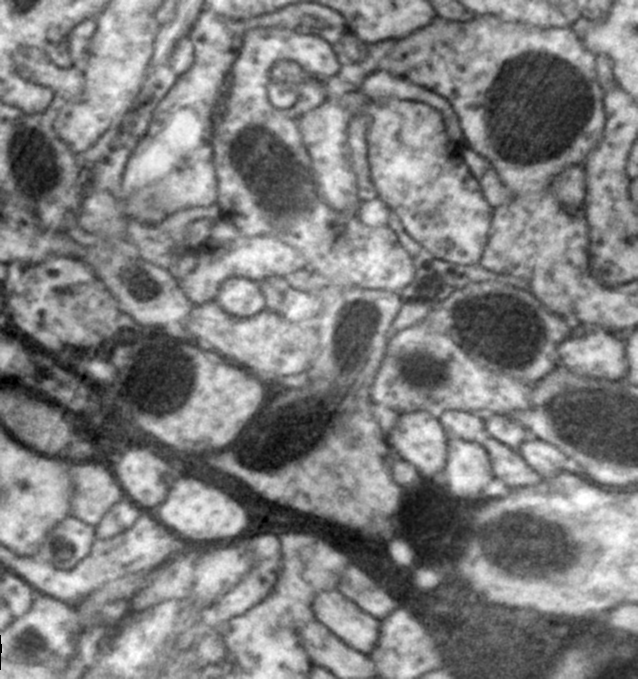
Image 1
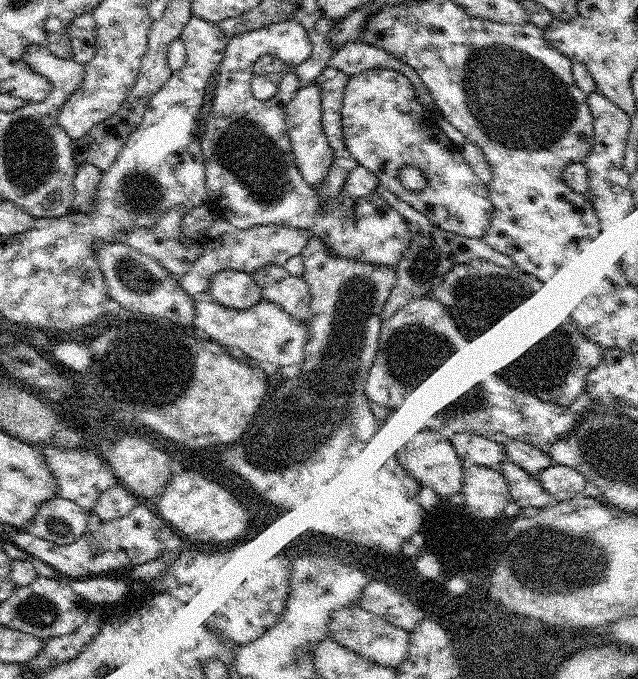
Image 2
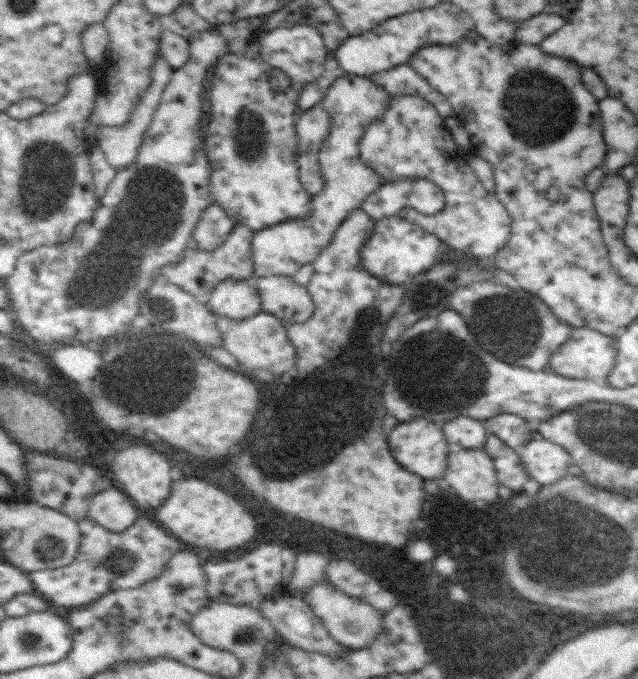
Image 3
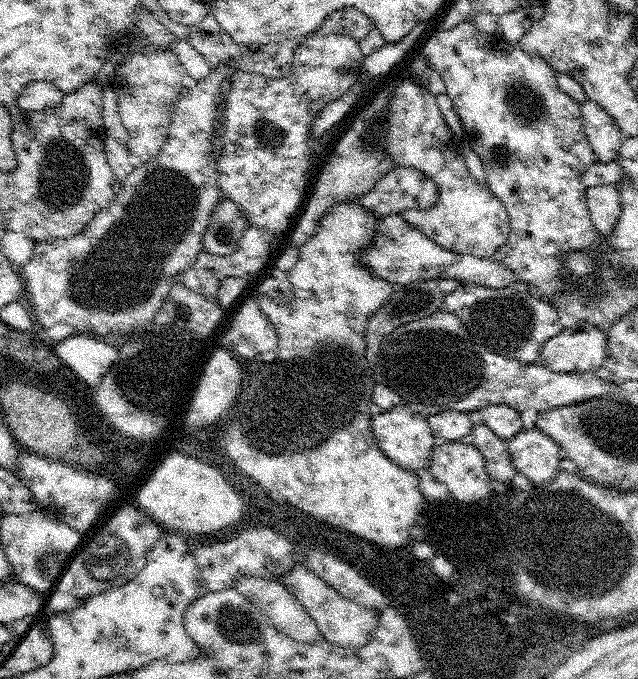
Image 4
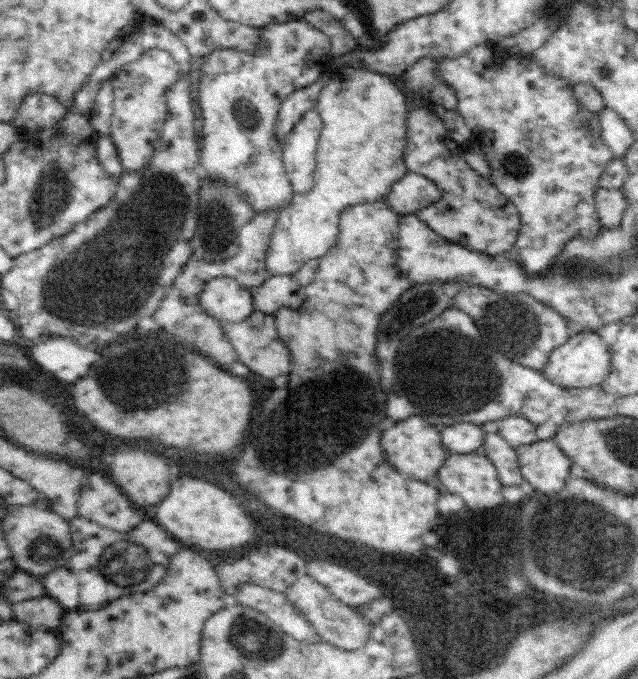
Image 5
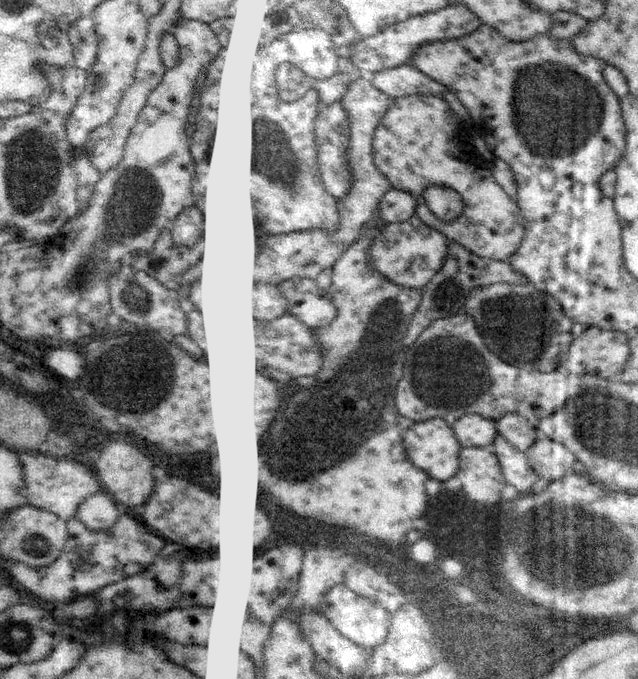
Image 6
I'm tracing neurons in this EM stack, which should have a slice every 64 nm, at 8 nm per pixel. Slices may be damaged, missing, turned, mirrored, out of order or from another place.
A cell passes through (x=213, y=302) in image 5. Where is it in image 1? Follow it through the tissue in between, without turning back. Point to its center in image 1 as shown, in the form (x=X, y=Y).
(x=242, y=298)

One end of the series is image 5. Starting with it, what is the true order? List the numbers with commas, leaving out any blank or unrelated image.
5, 4, 3, 6, 2, 1

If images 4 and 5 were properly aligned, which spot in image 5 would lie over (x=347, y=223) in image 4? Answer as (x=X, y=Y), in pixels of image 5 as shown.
(x=360, y=226)

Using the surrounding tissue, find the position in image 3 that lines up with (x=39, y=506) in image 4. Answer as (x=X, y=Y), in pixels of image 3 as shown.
(x=32, y=496)

